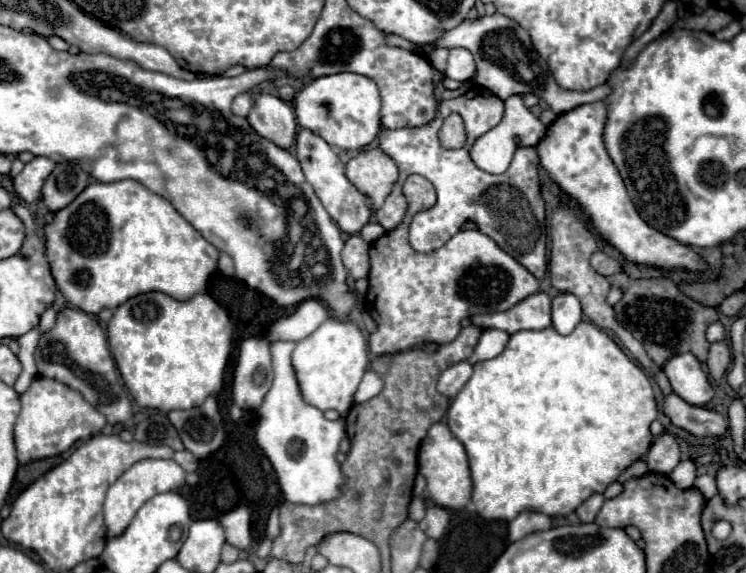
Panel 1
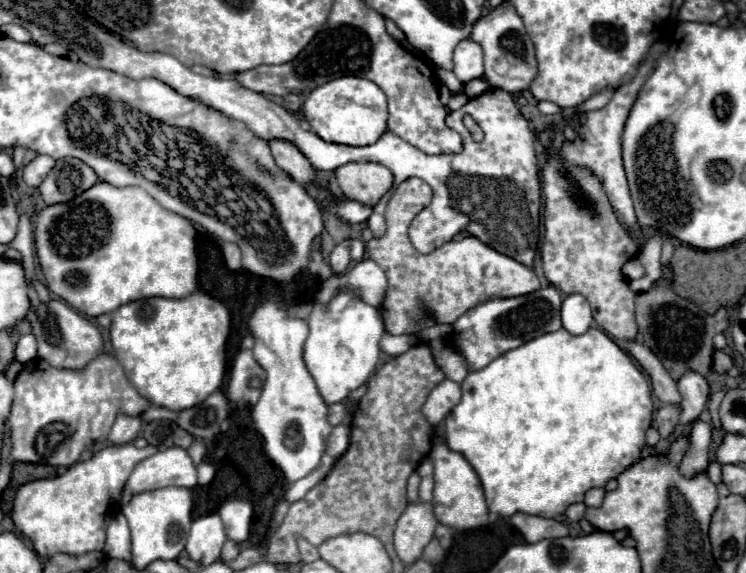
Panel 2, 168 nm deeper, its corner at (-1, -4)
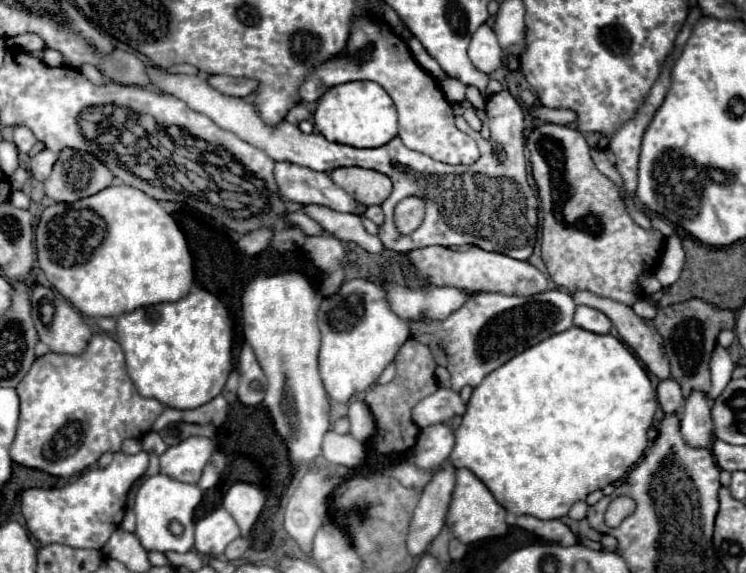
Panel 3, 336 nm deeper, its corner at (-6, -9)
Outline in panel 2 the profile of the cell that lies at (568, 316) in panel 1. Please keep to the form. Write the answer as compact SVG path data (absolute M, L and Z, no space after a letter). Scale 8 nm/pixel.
M570 294L562 302L562 326L570 334L584 334L592 324L592 310L588 300L580 294Z

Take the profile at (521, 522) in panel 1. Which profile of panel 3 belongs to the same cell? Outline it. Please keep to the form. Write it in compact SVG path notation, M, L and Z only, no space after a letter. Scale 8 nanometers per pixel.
M519 515L515 519L515 525L525 529L525 531L531 531L535 535L539 535L541 539L545 541L557 541L557 543L563 543L565 547L569 545L575 545L577 543L577 537L571 533L571 529L561 523L559 519L551 519L551 521L543 521L543 519L537 519L533 515Z

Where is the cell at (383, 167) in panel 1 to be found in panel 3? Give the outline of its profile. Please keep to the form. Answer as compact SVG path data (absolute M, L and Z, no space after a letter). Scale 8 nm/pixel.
M339 167L331 171L331 179L343 187L361 205L381 205L391 195L391 179L383 173L363 167Z

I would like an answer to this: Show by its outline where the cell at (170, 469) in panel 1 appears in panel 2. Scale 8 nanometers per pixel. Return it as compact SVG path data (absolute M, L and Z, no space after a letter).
M168 448L162 452L156 452L154 456L142 460L134 472L130 474L120 506L128 504L132 496L140 492L152 492L152 488L168 488L168 486L180 486L180 488L194 488L196 482L196 468L182 448Z

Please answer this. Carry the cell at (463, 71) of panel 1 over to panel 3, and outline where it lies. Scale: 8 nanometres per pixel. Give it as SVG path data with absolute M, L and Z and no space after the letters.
M483 23L471 37L469 45L469 59L473 65L485 73L493 73L503 63L503 53L499 47L499 41L495 37L495 31L489 23Z

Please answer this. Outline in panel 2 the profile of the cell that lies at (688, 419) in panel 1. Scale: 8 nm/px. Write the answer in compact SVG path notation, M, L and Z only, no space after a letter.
M628 342L628 352L640 362L644 372L650 376L654 396L662 404L680 406L680 392L676 388L676 382L668 376L668 372L660 364L660 360L656 360L656 356L644 344L638 344L638 342Z

